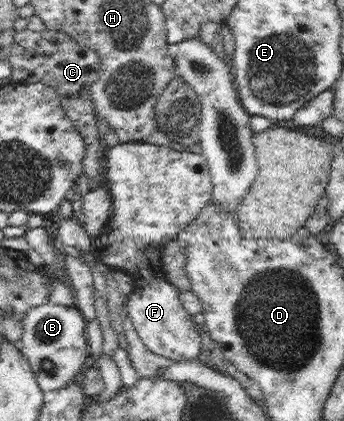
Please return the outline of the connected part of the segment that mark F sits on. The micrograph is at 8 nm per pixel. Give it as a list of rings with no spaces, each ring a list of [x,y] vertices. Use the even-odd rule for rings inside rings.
[[[112,141],[106,156],[106,183],[112,196],[112,214],[108,227],[92,243],[98,261],[113,269],[126,270],[134,279],[135,290],[126,300],[127,315],[144,345],[152,353],[176,361],[197,358],[202,351],[199,331],[193,315],[190,315],[180,299],[180,291],[165,279],[162,271],[164,243],[175,239],[188,227],[204,206],[212,199],[211,181],[206,157],[195,149],[176,151],[169,146],[156,146],[147,142],[118,143]]]

